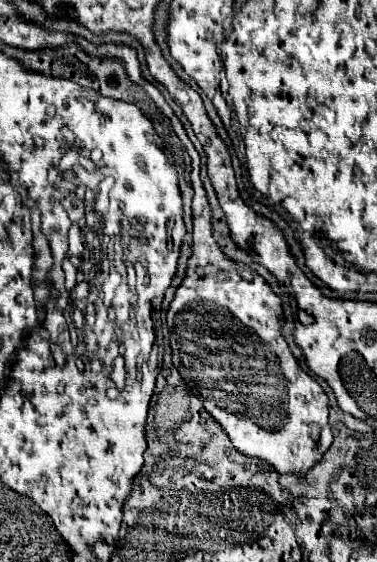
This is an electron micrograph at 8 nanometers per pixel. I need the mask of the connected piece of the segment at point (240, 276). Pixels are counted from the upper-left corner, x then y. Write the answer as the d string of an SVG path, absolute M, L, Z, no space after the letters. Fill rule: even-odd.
M84 37L76 39L84 51L112 53L126 61L126 73L130 79L138 83L172 121L172 129L192 157L194 247L186 277L166 315L174 367L180 371L190 391L202 399L206 411L224 427L232 445L240 453L264 459L278 473L306 473L332 445L328 397L320 383L302 371L282 337L282 299L252 267L226 257L214 239L212 209L200 181L200 155L160 89L144 79L136 49L130 45L94 43ZM316 431L318 437L314 437Z

